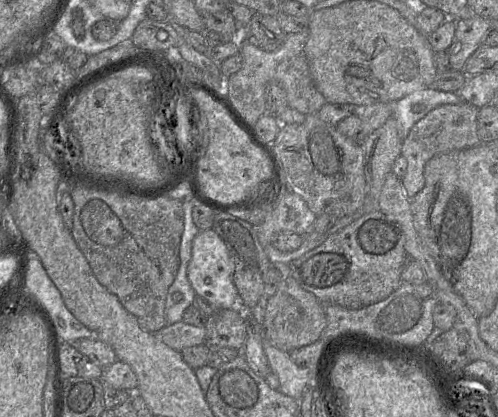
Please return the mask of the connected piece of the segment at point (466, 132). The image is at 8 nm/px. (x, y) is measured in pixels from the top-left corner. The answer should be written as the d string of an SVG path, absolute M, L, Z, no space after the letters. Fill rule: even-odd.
M468 102L445 104L429 111L404 139L401 154L408 166L401 182L406 195L412 199L425 186L425 165L433 157L474 147L481 143L478 136L479 109Z

